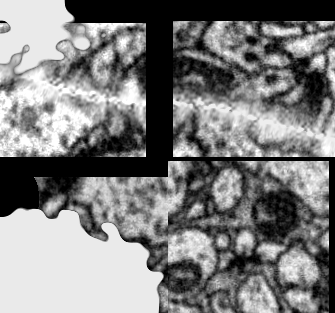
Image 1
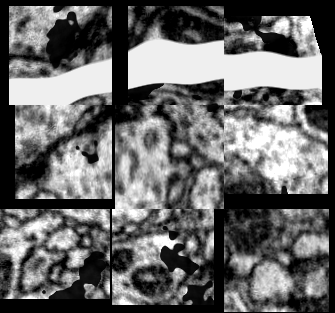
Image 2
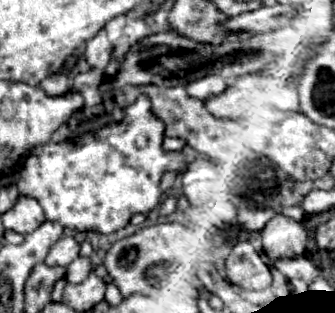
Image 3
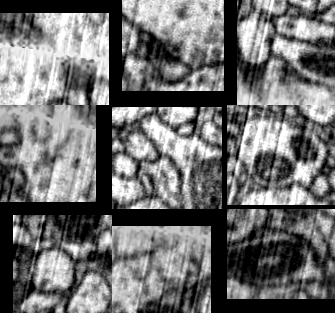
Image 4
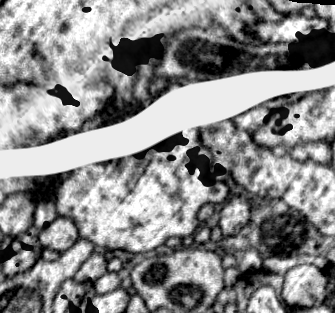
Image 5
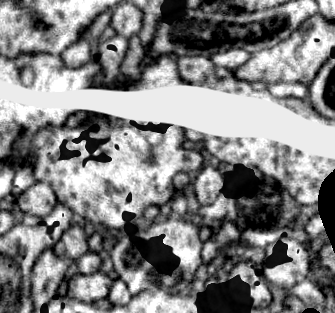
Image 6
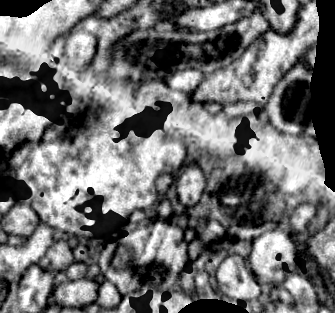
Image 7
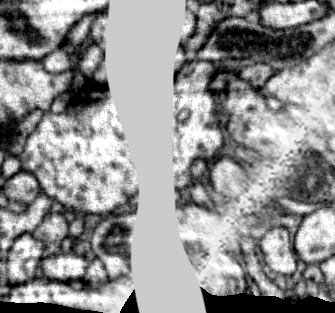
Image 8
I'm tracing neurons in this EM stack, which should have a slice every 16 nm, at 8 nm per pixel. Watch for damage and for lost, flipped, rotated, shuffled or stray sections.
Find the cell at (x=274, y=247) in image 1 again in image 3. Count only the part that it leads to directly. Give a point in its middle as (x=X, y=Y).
(x=249, y=220)

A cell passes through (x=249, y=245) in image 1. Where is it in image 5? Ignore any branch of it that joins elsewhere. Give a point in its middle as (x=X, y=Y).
(x=251, y=261)

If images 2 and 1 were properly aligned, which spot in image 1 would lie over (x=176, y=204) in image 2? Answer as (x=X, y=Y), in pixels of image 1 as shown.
(x=196, y=195)

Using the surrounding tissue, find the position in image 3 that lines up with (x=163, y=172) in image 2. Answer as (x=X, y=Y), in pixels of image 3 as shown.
(x=155, y=163)

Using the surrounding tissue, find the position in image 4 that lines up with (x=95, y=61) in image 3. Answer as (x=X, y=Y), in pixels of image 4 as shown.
(x=131, y=47)

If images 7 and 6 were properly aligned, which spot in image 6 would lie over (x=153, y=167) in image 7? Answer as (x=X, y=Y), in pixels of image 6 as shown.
(x=172, y=167)

